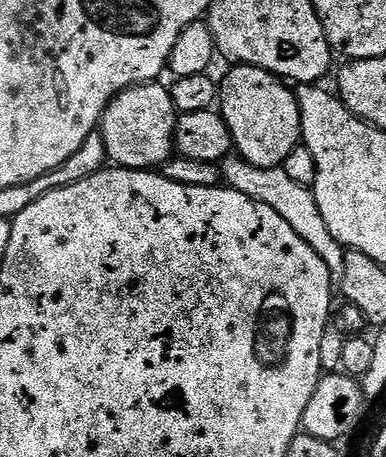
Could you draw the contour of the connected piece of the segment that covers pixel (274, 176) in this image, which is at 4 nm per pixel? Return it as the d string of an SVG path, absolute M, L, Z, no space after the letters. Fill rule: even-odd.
M238 154L228 156L222 161L222 180L227 187L270 206L270 210L274 210L274 214L286 218L286 222L290 222L294 234L298 234L298 238L302 238L310 246L310 250L314 250L314 254L318 254L318 258L322 258L322 262L326 262L333 285L340 285L346 249L343 244L337 242L334 234L330 234L330 229L326 227L326 221L322 218L322 210L318 210L316 194L312 188L298 186L298 182L293 182L287 176L283 166L259 168L253 164L247 164Z

